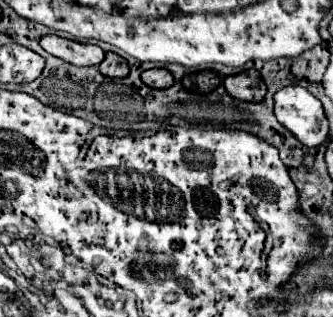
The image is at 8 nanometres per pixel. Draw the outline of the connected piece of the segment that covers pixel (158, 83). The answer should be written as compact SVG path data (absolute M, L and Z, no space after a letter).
M148 69L142 73L142 81L154 89L166 89L174 83L174 77L166 69Z

